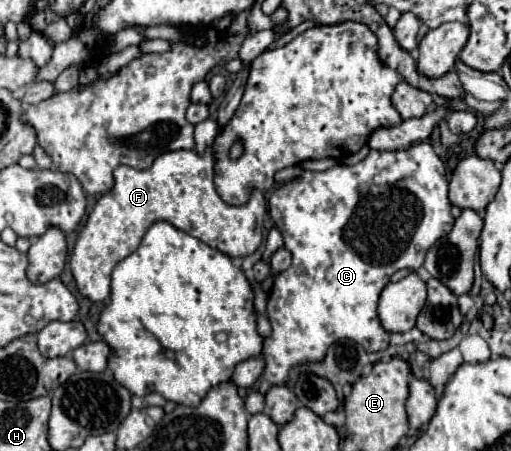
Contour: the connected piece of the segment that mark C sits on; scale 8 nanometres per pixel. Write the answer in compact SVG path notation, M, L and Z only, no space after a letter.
M418 142L412 144L406 150L400 152L378 152L378 150L370 150L368 156L358 162L356 166L346 166L346 164L336 164L330 170L324 172L302 172L300 180L290 180L282 186L278 186L270 200L268 200L268 212L272 216L272 220L276 222L276 228L280 230L282 238L284 238L284 246L292 252L292 264L288 270L280 272L274 280L272 292L268 296L268 318L272 322L272 336L268 336L264 340L264 360L266 360L266 370L260 378L260 386L258 390L262 394L266 394L270 390L270 386L276 384L286 384L288 380L288 372L292 366L304 364L304 362L320 362L324 360L324 352L328 350L330 344L334 344L336 340L348 338L358 342L360 346L364 346L366 352L380 352L388 346L390 334L376 322L376 304L378 304L378 296L384 290L384 286L390 282L390 276L398 270L412 270L412 268L420 268L424 264L424 256L428 252L428 248L440 240L442 236L446 236L452 230L454 218L450 214L450 200L448 200L448 180L446 180L446 168L442 164L442 160L438 158L438 154L434 152L434 148L428 142Z

